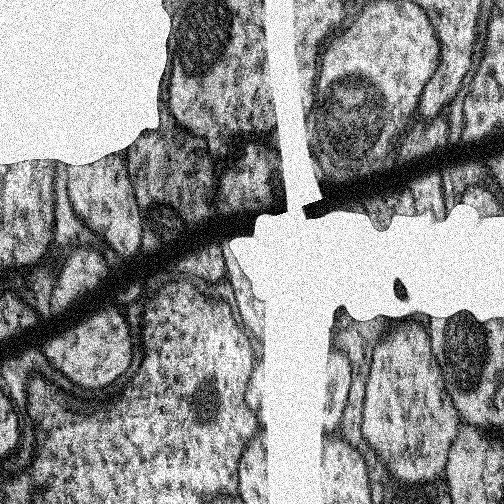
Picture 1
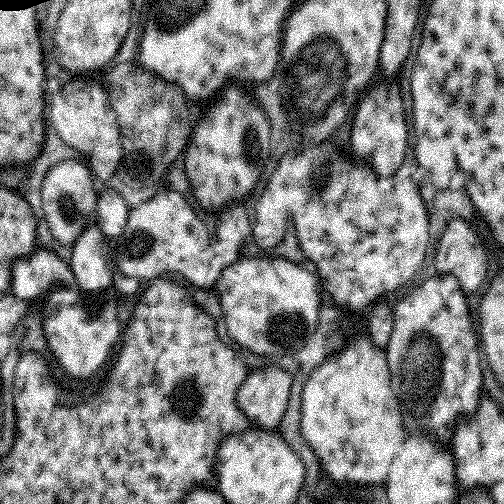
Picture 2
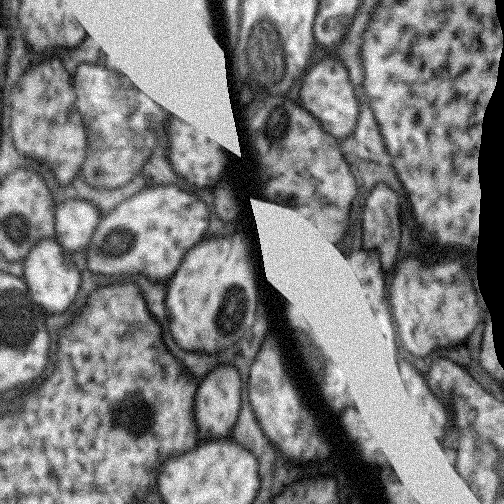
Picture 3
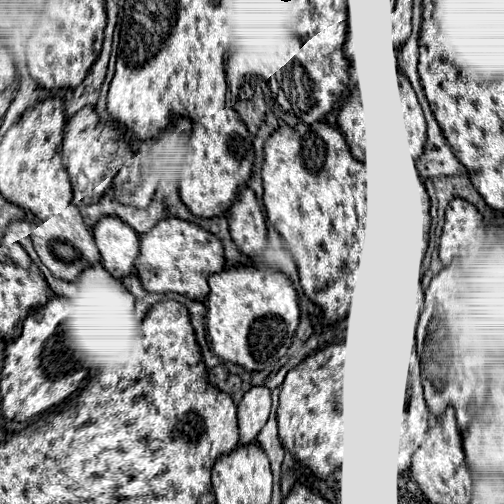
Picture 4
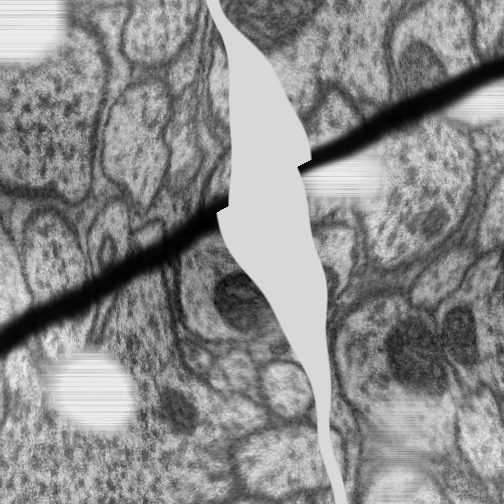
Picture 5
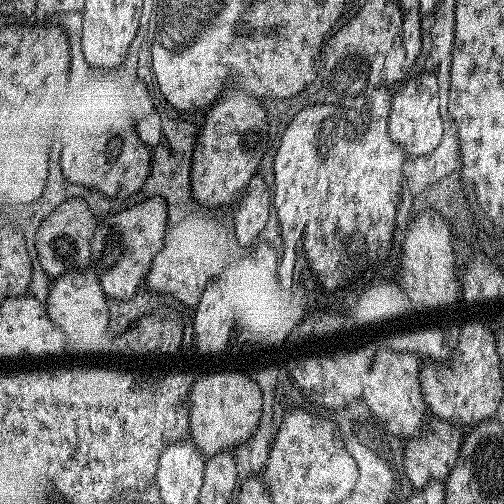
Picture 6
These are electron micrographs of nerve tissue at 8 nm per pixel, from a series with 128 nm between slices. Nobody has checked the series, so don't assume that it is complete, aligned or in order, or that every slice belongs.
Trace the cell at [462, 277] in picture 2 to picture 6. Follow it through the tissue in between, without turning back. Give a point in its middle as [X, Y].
[430, 280]

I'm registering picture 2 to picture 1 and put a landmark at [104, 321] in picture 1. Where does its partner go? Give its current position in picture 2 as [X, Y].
[104, 309]

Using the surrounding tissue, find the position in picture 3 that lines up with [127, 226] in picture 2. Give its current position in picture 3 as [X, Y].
[95, 232]

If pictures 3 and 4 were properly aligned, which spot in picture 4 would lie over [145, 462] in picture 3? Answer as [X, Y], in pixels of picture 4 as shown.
[203, 469]

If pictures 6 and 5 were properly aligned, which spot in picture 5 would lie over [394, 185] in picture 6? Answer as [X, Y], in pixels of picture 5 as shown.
[464, 158]

